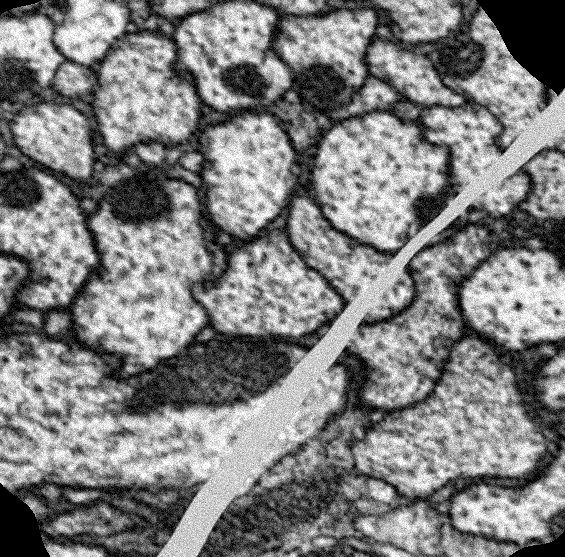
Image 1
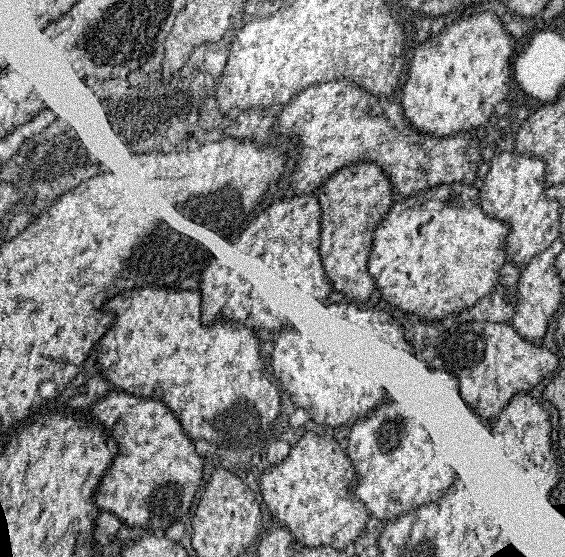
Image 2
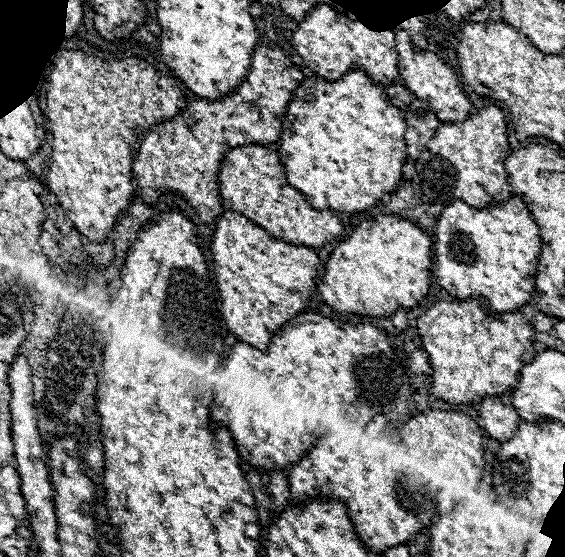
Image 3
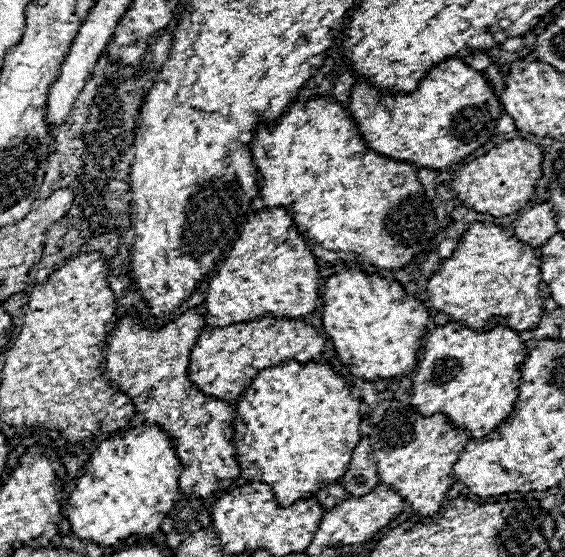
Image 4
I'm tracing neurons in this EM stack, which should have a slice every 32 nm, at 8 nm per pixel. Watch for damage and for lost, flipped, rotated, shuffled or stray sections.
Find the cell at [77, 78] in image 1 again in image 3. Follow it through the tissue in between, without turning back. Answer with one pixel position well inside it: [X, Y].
[500, 421]

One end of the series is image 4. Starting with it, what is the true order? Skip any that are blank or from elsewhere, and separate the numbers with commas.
4, 3, 2, 1

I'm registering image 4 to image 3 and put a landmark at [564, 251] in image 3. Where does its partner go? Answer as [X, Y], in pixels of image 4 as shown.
[542, 401]

